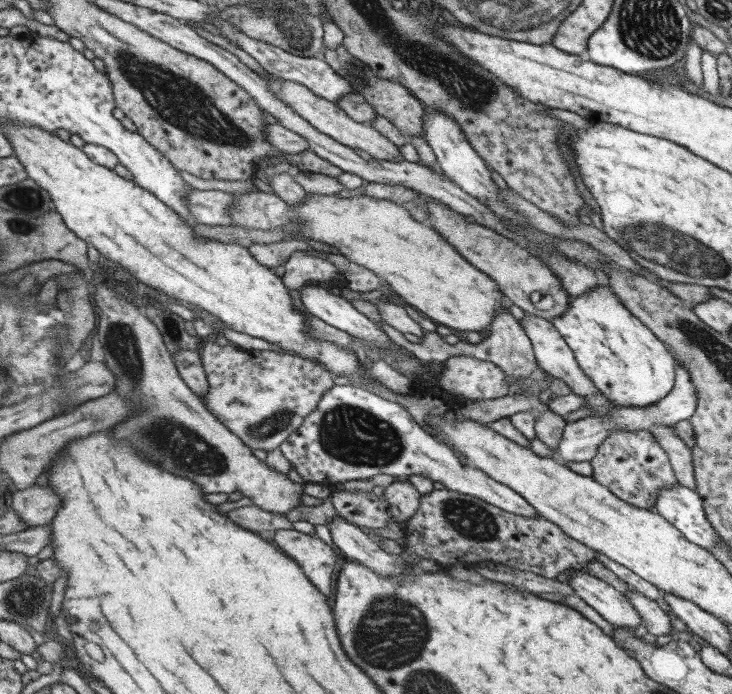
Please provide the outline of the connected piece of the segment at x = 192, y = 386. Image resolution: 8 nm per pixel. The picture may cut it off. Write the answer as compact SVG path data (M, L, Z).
M187 349L179 350L172 356L172 361L181 381L198 397L203 396L207 393L208 383L198 354Z

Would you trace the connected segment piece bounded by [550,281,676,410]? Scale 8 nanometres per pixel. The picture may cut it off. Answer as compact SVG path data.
M600 281L587 294L572 297L563 316L550 321L571 349L583 375L614 405L642 410L672 390L673 354L619 302L605 282Z

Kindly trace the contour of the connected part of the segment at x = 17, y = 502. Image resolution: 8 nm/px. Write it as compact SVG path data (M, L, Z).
M43 484L12 494L10 507L27 528L47 525L59 510L59 495Z

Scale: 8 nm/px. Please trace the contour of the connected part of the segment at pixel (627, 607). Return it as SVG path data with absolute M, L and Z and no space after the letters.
M583 570L569 571L573 594L579 596L587 606L591 606L603 620L617 629L635 629L641 624L641 617L631 605L631 601L609 583L595 578Z

